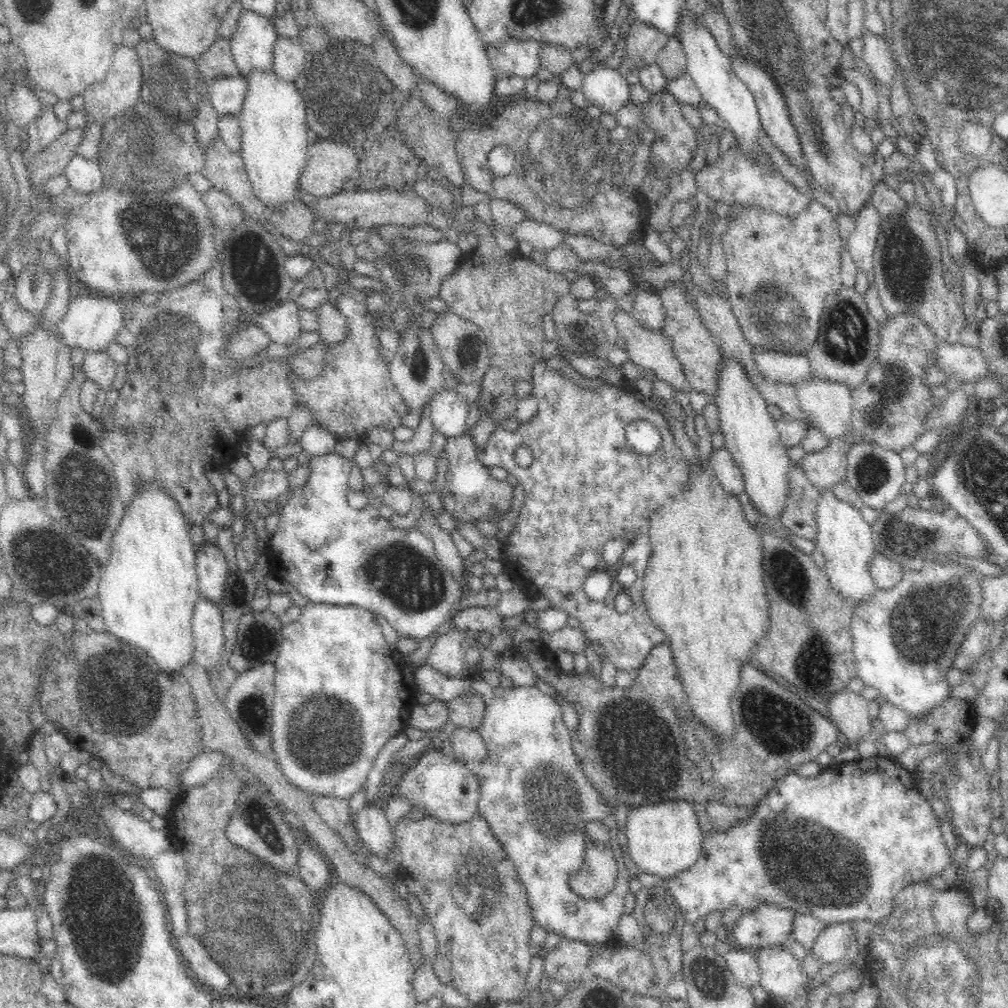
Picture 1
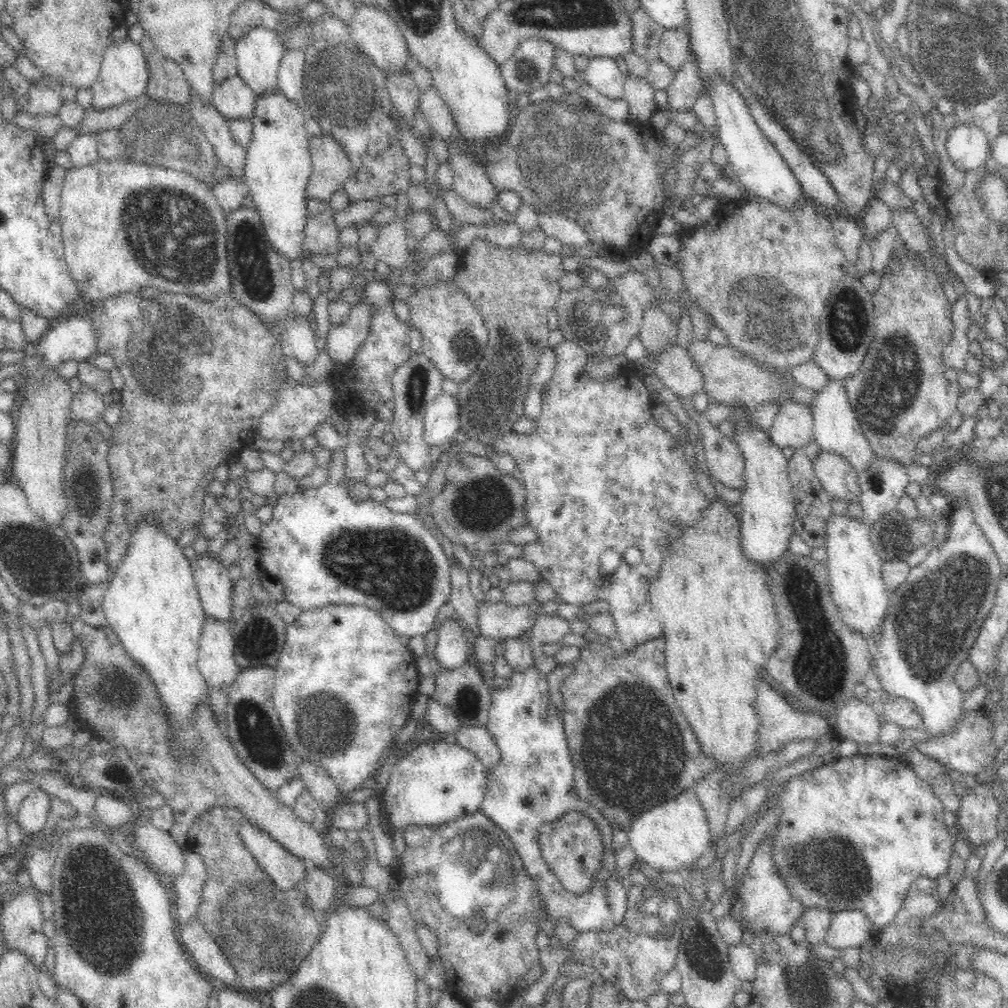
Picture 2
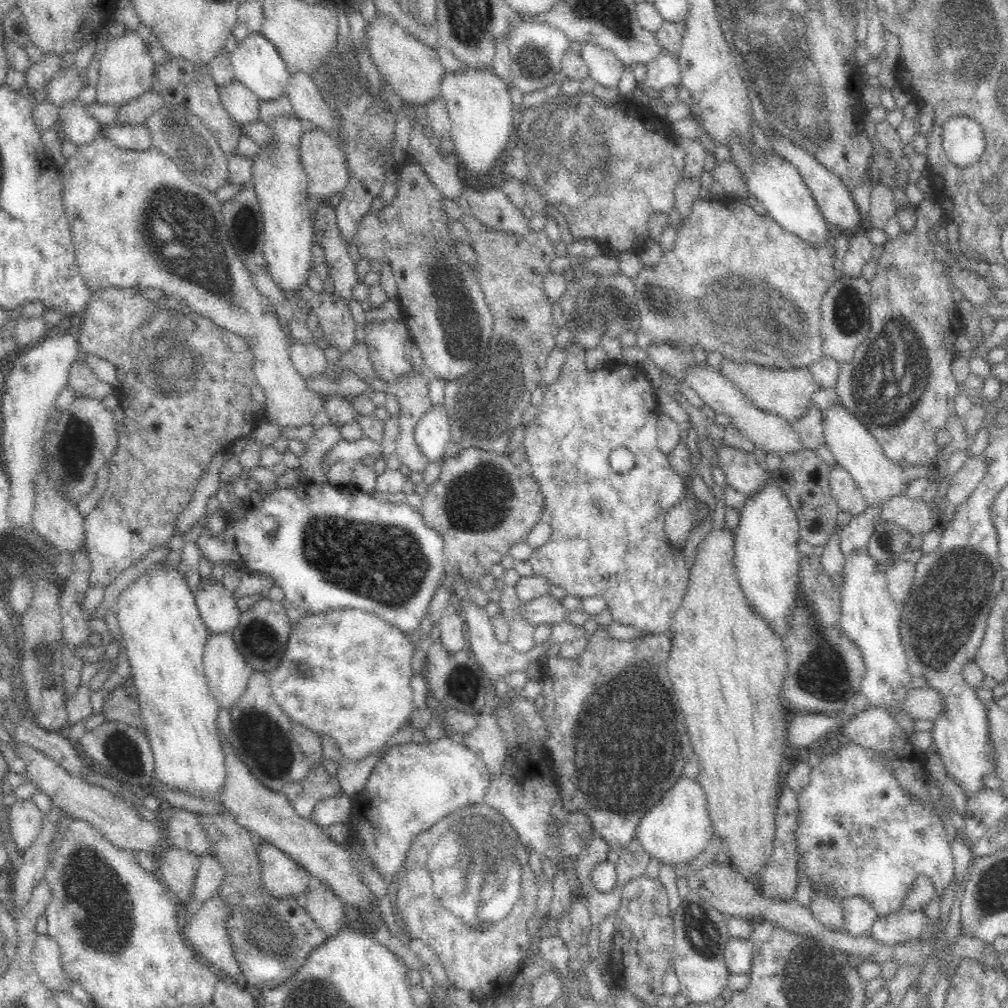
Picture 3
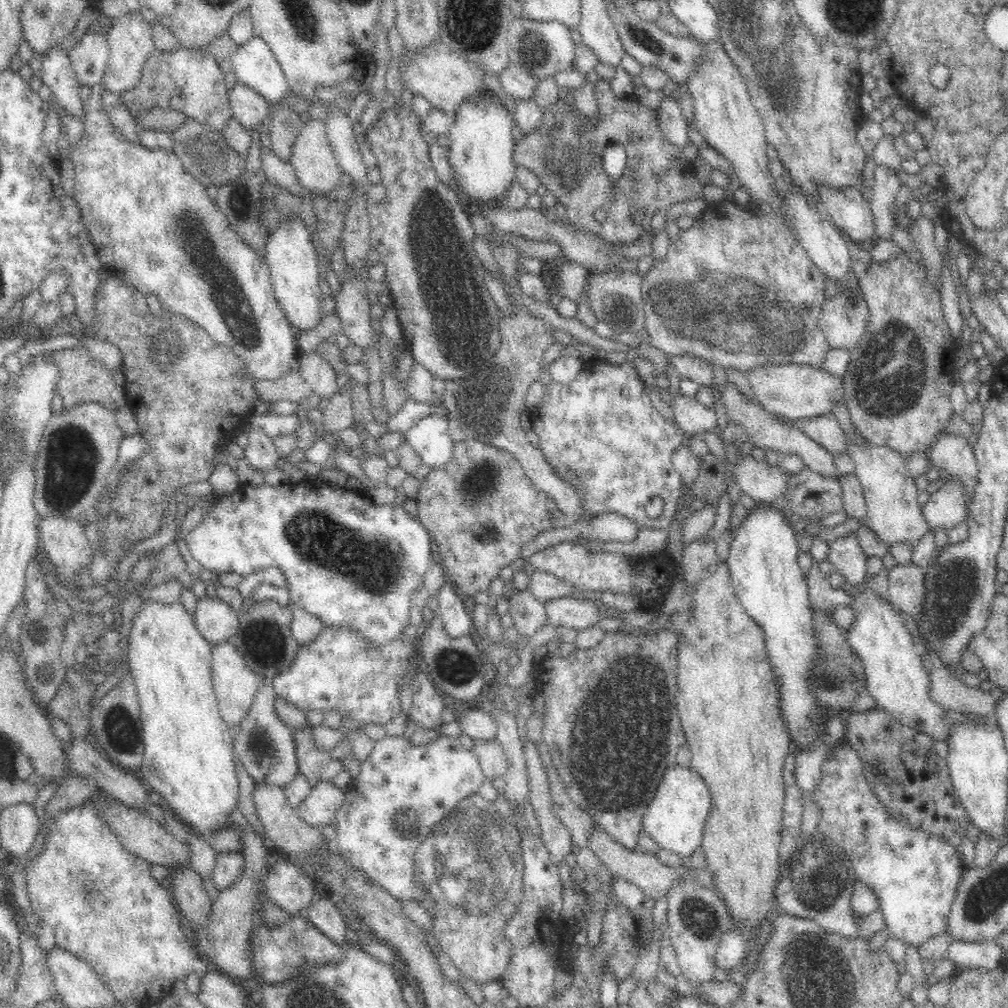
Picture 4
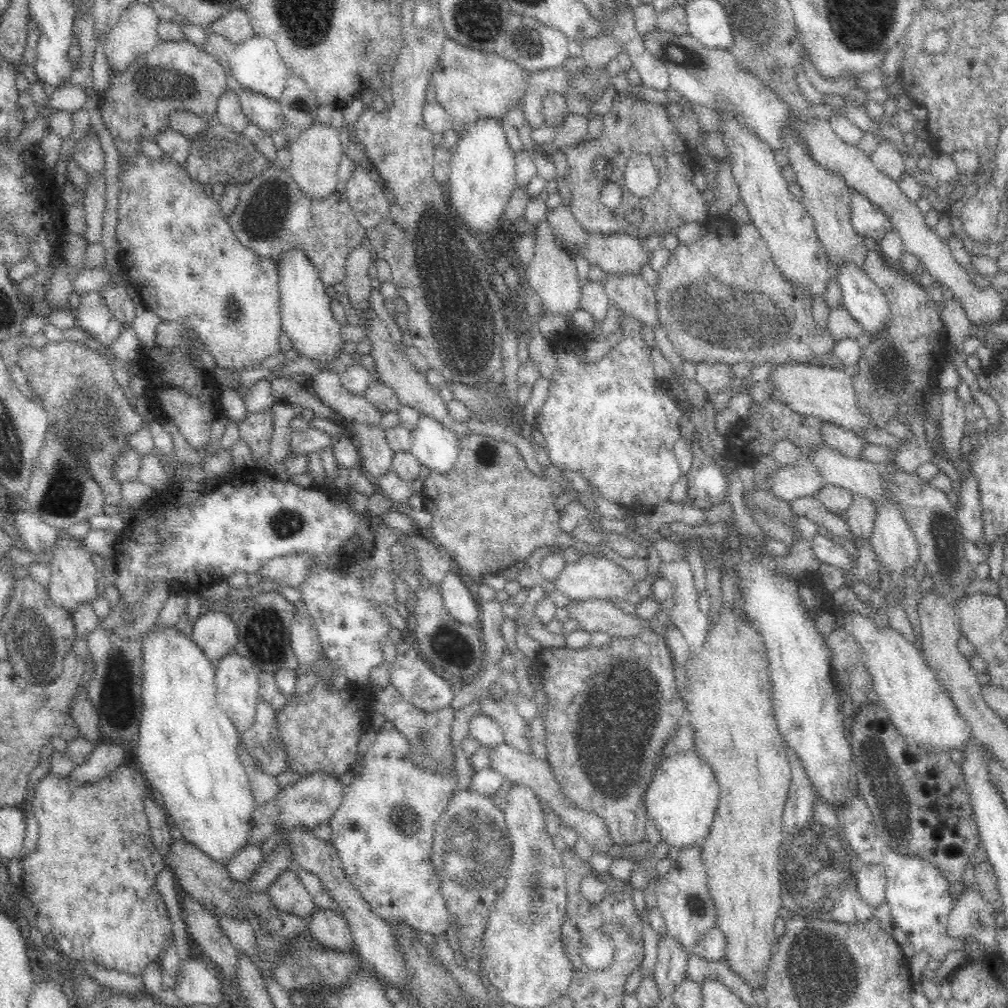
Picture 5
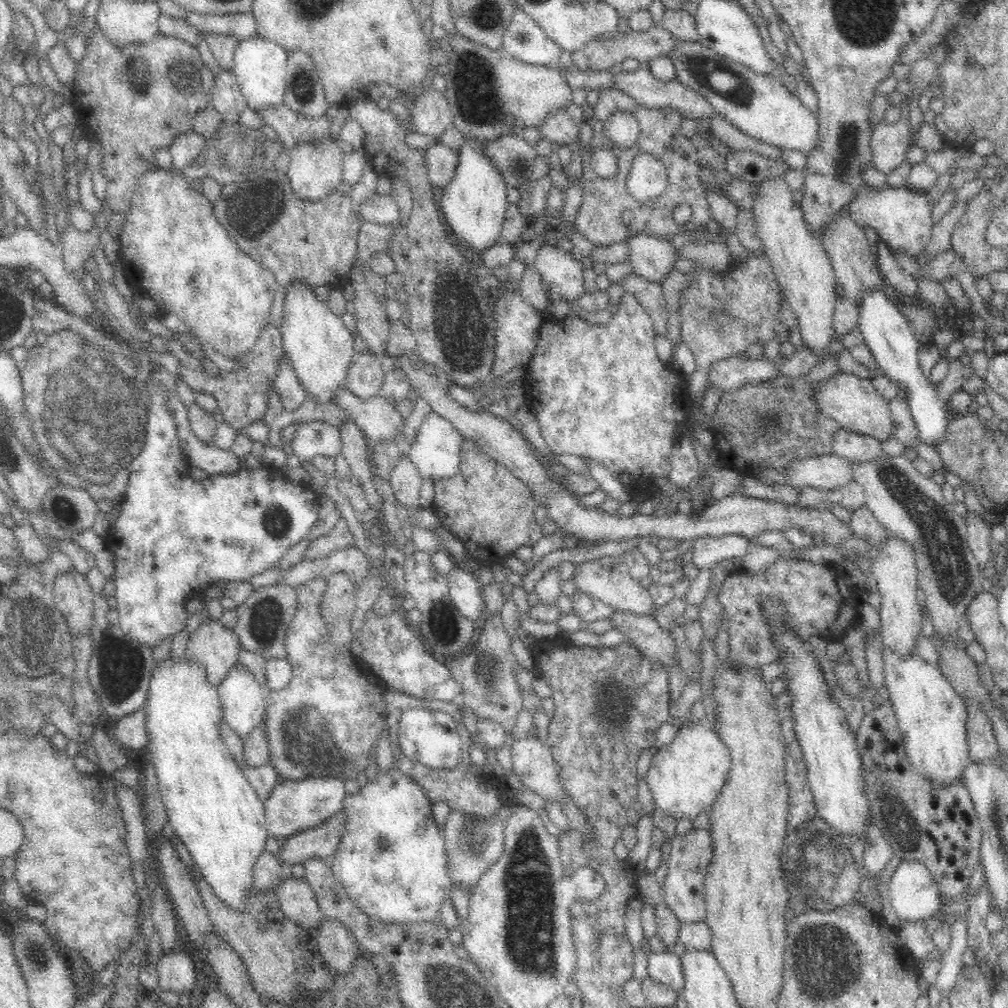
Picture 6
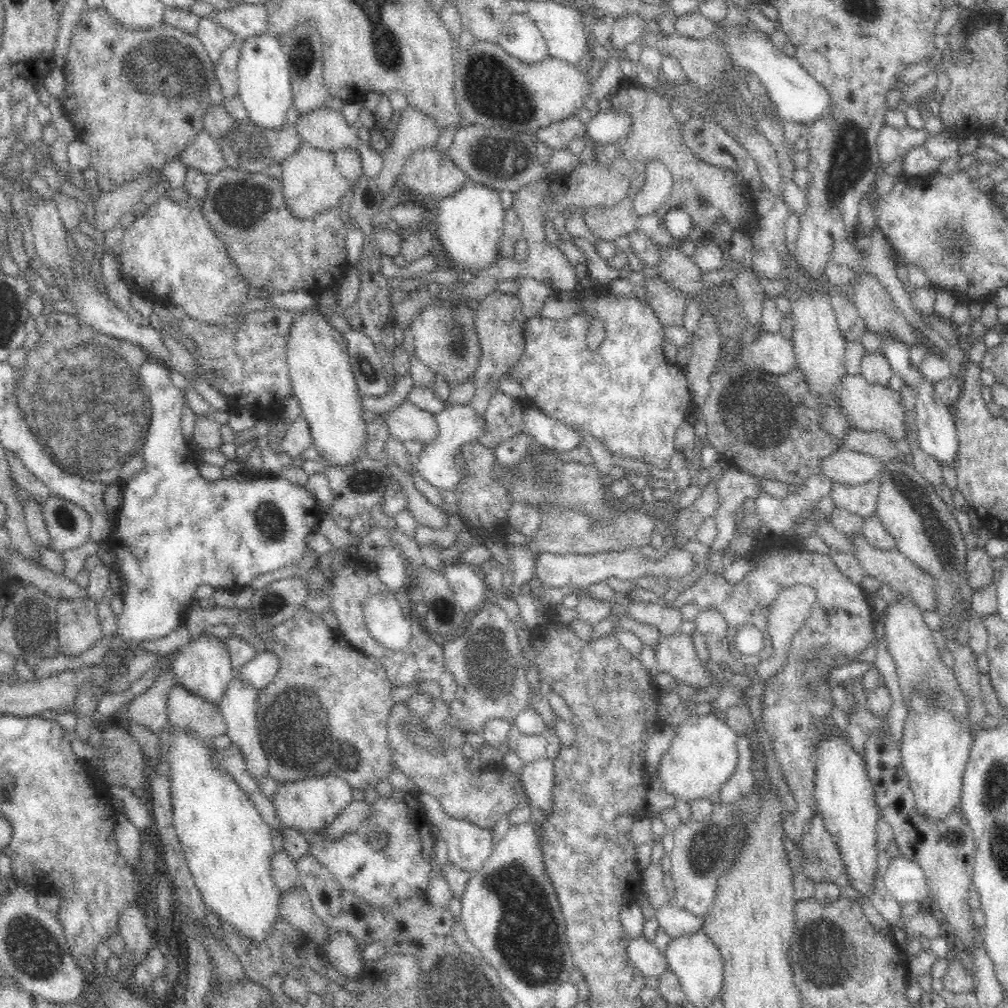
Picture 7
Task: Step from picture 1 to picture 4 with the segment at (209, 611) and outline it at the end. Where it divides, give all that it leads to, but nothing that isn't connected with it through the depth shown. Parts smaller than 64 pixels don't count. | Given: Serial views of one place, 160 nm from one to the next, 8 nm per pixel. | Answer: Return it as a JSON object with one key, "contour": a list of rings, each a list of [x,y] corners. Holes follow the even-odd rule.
{"contour":[[[230,640],[212,645],[210,676],[220,715],[231,728],[236,729],[236,726],[240,724],[240,720],[244,718],[244,715],[250,709],[254,701],[256,688],[260,686],[264,676],[257,675],[246,664],[242,653]]]}

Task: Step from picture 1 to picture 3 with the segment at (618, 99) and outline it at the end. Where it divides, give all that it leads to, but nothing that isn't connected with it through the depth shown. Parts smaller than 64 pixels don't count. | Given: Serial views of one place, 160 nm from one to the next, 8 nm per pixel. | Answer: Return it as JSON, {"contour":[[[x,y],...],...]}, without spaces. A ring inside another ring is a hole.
{"contour":[[[584,45],[578,51],[588,67],[589,78],[596,86],[600,85],[604,89],[618,88],[625,64],[614,53],[604,51],[596,45]]]}

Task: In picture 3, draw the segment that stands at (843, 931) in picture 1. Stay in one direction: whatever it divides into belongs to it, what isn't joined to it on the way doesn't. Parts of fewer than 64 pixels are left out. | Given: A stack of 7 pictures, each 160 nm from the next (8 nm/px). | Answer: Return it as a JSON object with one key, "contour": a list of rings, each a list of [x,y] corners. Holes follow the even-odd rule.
{"contour":[[[848,898],[842,902],[843,928],[849,936],[862,938],[872,934],[877,917],[872,906],[862,898]]]}

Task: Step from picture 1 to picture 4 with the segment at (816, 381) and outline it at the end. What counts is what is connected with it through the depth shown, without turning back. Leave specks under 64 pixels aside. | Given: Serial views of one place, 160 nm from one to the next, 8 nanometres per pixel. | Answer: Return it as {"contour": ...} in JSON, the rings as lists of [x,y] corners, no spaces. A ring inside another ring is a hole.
{"contour":[[[845,432],[845,438],[844,454],[852,460],[854,474],[864,494],[867,525],[888,546],[899,542],[910,542],[910,544],[918,542],[922,534],[929,531],[929,526],[917,502],[921,483],[911,476],[905,459],[897,452],[870,443],[864,437],[855,440],[851,434]]]}

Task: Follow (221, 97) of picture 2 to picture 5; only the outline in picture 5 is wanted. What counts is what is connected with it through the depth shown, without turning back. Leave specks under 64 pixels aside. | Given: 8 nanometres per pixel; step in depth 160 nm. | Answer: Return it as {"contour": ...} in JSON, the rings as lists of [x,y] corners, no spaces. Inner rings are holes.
{"contour":[[[243,89],[239,92],[240,109],[250,124],[277,136],[282,128],[282,109],[278,101]]]}

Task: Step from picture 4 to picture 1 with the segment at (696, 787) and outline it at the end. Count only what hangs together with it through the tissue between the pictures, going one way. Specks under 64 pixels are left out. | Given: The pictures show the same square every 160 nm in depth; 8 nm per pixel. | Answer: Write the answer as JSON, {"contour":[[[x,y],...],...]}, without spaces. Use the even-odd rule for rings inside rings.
{"contour":[[[689,801],[648,802],[630,809],[625,824],[627,850],[639,874],[646,872],[661,882],[688,870],[702,848],[704,828]]]}

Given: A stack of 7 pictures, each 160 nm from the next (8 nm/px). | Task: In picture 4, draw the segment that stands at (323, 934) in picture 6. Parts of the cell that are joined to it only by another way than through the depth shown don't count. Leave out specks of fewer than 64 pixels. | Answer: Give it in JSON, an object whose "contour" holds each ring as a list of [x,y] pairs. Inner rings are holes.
{"contour":[[[330,895],[326,899],[312,902],[306,909],[307,918],[314,924],[314,927],[320,930],[325,937],[342,946],[345,943],[348,927],[339,907]]]}

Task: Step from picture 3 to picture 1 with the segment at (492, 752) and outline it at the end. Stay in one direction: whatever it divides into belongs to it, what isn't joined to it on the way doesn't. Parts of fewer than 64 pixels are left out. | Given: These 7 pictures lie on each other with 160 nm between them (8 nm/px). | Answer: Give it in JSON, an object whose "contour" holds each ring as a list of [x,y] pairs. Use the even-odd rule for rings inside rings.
{"contour":[[[455,728],[448,742],[454,756],[473,767],[486,758],[486,745],[477,730]]]}

